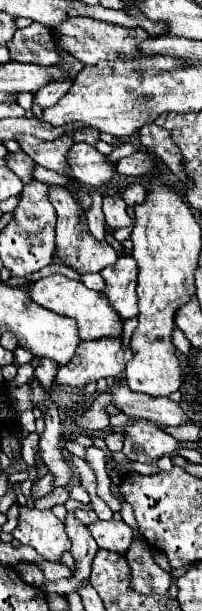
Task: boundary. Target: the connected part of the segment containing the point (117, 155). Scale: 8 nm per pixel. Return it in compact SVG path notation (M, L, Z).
M123 142L123 144L117 144L115 148L113 148L113 152L109 154L109 162L115 166L121 158L125 158L125 156L129 156L129 154L133 154L135 152L135 146L133 144L129 144L129 142Z

